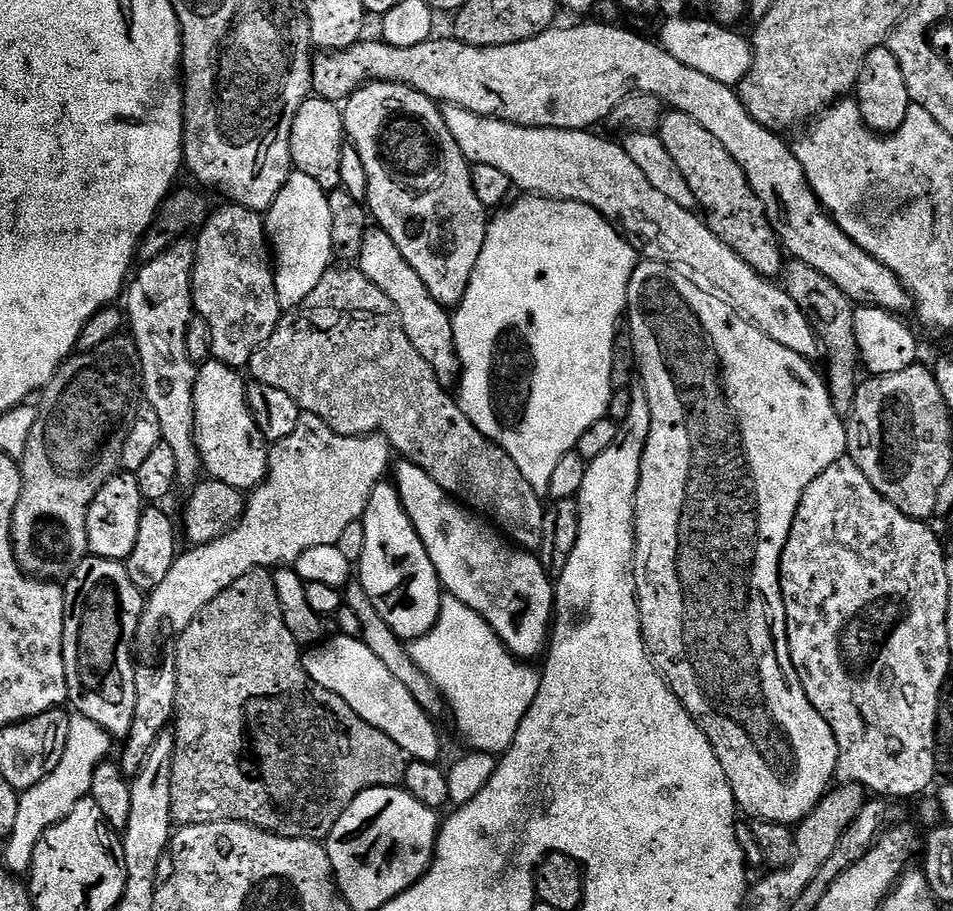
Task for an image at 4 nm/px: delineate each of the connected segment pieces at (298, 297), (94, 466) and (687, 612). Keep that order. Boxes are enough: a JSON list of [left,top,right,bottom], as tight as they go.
[[266,171,334,309],[12,334,142,582],[626,258,848,826]]

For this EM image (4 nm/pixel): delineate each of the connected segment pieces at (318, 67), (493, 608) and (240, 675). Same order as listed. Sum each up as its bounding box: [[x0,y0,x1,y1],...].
[[312,24,913,314],[394,459,554,661],[172,568,410,841]]

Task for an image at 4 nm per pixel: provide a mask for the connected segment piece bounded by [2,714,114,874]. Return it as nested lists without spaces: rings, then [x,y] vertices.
[[[79,714],[69,715],[70,734],[66,734],[66,750],[62,754],[62,762],[54,766],[54,770],[38,786],[25,788],[20,792],[18,802],[18,818],[14,822],[14,830],[6,837],[8,844],[4,848],[3,867],[13,874],[27,873],[32,867],[32,855],[48,828],[54,827],[78,802],[89,799],[94,772],[100,764],[109,759],[108,751],[114,744],[113,737],[108,735],[98,722],[90,722],[90,718]]]

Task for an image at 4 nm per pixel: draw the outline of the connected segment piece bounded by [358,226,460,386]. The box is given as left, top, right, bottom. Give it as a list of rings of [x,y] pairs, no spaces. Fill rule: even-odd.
[[[372,226],[362,238],[362,254],[358,261],[358,270],[394,302],[394,310],[398,310],[398,318],[406,330],[406,338],[410,338],[410,346],[418,350],[418,354],[434,370],[436,381],[445,386],[452,386],[460,379],[460,360],[456,357],[454,346],[454,330],[449,309],[442,305],[426,290],[426,282],[414,274],[414,268],[402,258],[394,240],[382,229]]]

